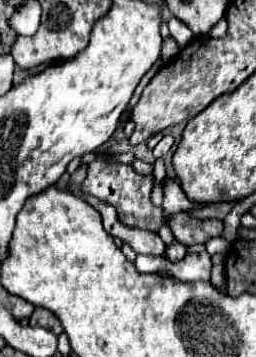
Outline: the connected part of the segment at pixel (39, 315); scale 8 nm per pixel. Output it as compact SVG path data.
M35 307L35 311L33 311L33 315L31 315L29 321L31 321L31 325L49 329L49 331L55 333L55 335L61 335L61 333L63 333L63 327L61 327L61 323L57 321L57 317L55 317L51 311L43 309L43 307Z

